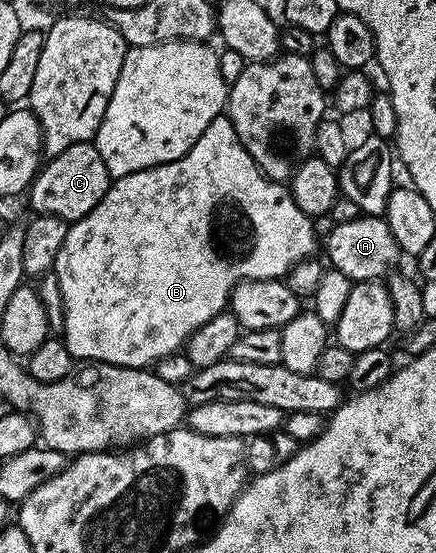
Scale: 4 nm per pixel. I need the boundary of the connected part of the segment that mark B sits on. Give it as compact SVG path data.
M229 116L212 119L212 123L208 123L208 131L196 139L194 146L183 157L117 178L104 199L100 199L100 203L96 203L88 215L67 228L64 247L60 247L60 255L56 255L52 271L60 279L60 291L64 294L64 331L61 336L68 351L74 358L86 363L123 365L129 369L144 369L177 354L199 327L227 308L230 292L238 286L239 281L282 279L299 261L313 258L316 253L314 248L320 245L320 237L314 234L314 225L311 217L296 207L293 192L285 184L270 180L258 169L252 155L248 155L240 143Z

